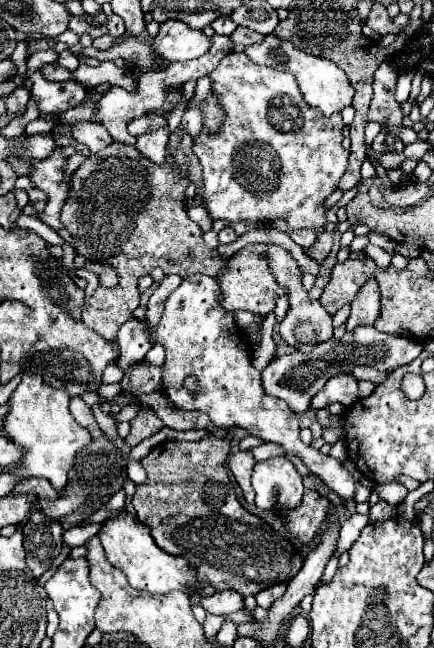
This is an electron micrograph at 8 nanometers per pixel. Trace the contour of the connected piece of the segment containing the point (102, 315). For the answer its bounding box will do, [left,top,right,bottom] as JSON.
[60,140,224,342]

